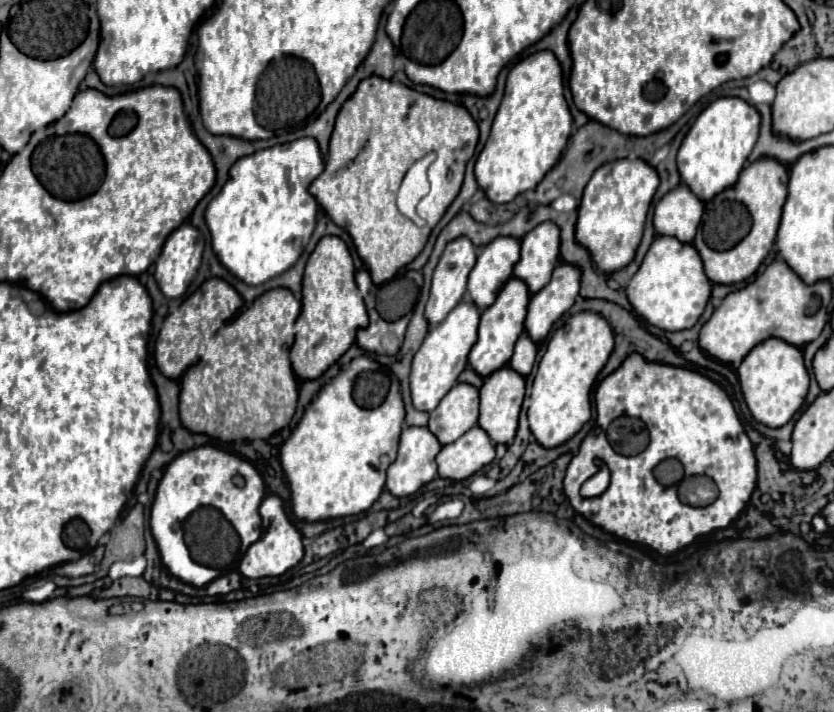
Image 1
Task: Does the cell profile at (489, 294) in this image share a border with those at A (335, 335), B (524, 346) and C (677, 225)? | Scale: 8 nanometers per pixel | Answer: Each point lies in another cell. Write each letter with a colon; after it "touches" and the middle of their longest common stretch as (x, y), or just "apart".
A: apart
B: apart
C: apart

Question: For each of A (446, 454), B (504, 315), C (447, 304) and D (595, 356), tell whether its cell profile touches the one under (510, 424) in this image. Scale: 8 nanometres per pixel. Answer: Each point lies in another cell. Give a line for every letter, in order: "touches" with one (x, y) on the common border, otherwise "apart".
A: touches (486, 433)
B: touches (495, 371)
C: apart
D: touches (525, 391)

